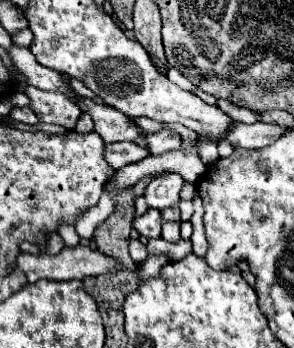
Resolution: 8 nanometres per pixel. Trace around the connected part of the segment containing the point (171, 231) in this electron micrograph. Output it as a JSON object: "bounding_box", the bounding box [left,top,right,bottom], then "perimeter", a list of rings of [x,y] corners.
{"bounding_box":[162,222,180,242],"perimeter":[[[164,222],[162,238],[168,240],[168,242],[178,242],[180,240],[180,224],[168,224],[168,222]]]}

